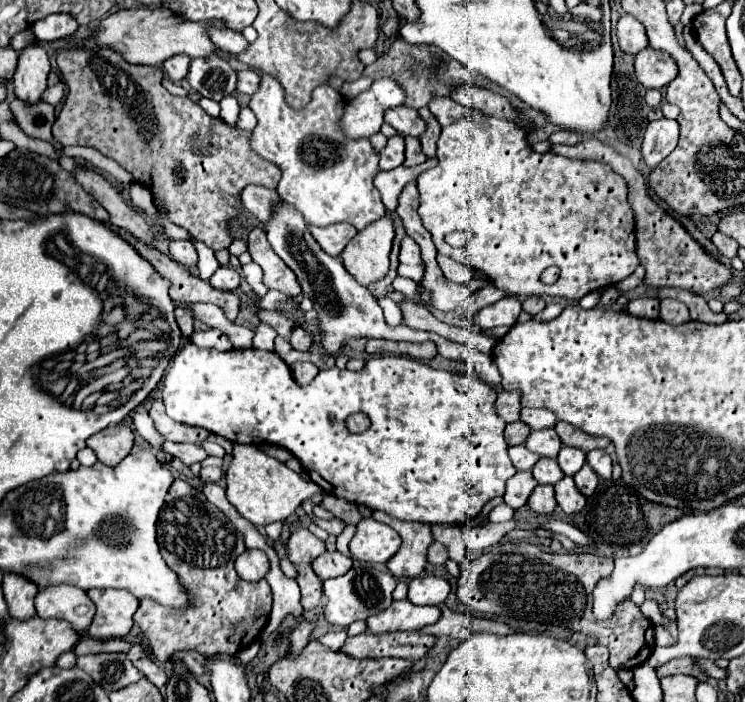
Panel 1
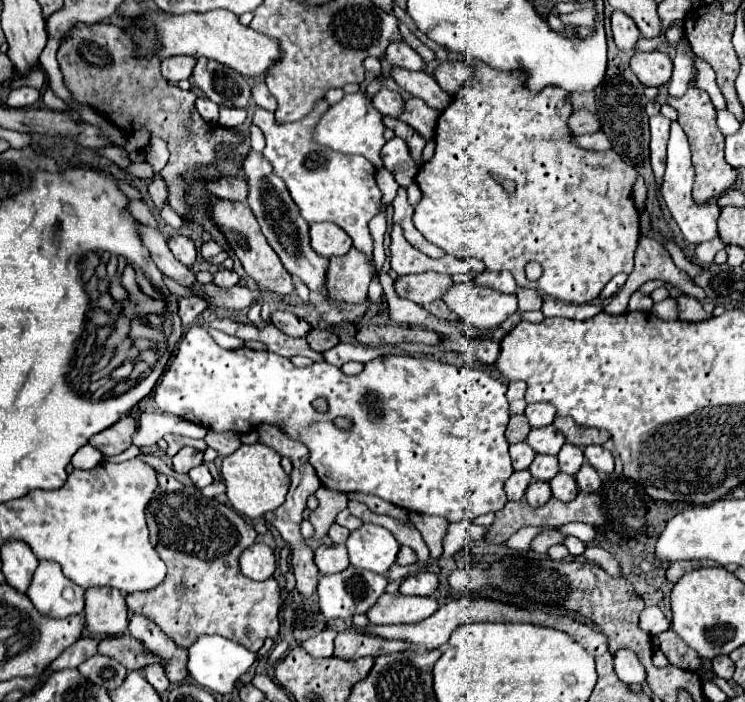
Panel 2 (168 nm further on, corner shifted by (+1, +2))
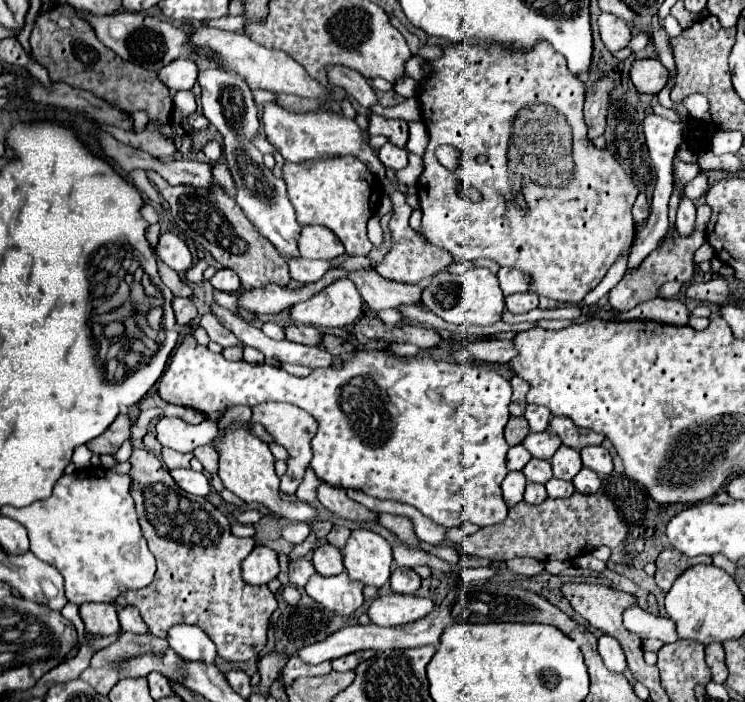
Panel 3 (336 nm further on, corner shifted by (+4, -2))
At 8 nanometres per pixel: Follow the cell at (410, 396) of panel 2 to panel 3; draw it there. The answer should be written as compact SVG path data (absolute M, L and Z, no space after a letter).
M186 336L176 348L162 380L158 380L158 392L166 402L188 406L202 414L212 414L238 404L252 408L268 400L290 402L318 420L310 466L322 482L338 488L356 488L380 500L412 504L444 528L460 526L462 522L492 526L506 518L508 508L502 500L500 484L508 474L504 426L510 418L508 406L512 386L510 380L490 368L436 362L430 356L394 356L370 348L360 350L340 368L318 368L304 378L296 378L270 364L224 360L222 354L214 354L206 346L198 346L192 336Z

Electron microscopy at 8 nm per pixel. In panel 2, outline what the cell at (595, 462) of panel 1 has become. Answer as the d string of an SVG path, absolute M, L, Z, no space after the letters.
M587 446L585 448L587 462L599 472L599 474L611 474L613 472L613 456L603 446Z

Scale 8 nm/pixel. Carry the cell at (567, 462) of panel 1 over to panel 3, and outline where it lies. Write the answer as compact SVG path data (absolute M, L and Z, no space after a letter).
M560 446L556 456L552 458L552 470L554 470L556 478L572 480L582 470L580 452L574 448L568 448L568 446Z

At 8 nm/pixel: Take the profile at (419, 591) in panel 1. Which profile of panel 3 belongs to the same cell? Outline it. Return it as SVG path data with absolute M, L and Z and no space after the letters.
M394 568L390 576L390 586L398 594L416 594L420 588L420 576L412 568Z

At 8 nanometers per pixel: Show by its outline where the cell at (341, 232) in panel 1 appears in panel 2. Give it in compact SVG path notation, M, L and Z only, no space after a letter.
M313 222L311 224L311 246L317 254L331 258L331 256L343 256L349 252L351 238L349 234L339 228L333 222Z

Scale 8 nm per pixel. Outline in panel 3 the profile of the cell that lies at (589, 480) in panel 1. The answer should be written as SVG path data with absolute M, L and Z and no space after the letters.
M582 468L572 482L576 486L576 492L580 494L594 494L600 488L600 476L590 468Z

